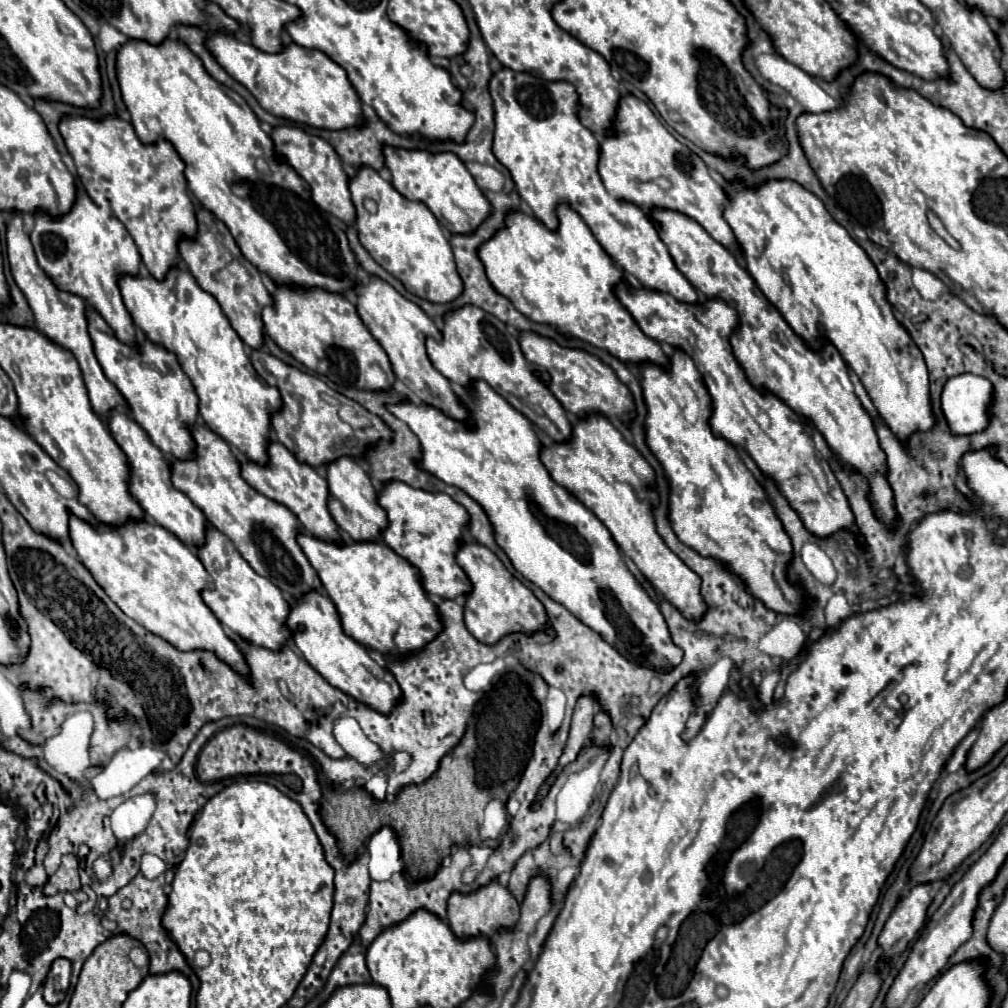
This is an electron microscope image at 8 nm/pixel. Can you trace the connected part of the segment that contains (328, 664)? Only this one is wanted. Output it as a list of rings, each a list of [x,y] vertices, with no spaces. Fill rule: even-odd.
[[[313,591],[305,595],[297,605],[291,605],[291,615],[287,619],[287,625],[293,631],[293,643],[299,647],[307,663],[333,687],[341,689],[345,695],[353,697],[355,701],[367,705],[373,711],[379,711],[381,715],[389,715],[397,703],[401,701],[401,687],[395,681],[393,673],[385,667],[379,667],[363,645],[353,641],[345,635],[341,627],[341,619],[337,613],[337,607],[331,603],[331,599],[321,593]],[[303,625],[305,629],[297,629]]]

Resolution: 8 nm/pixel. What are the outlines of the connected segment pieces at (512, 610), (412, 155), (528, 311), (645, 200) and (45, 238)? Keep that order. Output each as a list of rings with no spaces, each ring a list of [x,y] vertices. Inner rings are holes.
[[[463,543],[457,553],[457,563],[473,583],[473,589],[467,595],[465,603],[465,625],[477,641],[495,645],[511,633],[533,635],[537,631],[543,631],[547,635],[555,635],[555,629],[549,625],[545,607],[517,577],[507,571],[507,567],[493,551],[479,543]]]
[[[385,147],[385,165],[393,175],[393,187],[411,201],[425,203],[439,223],[453,235],[471,235],[489,215],[491,203],[477,187],[465,163],[453,153],[431,155],[427,151],[405,151]]]
[[[559,205],[557,217],[559,229],[549,231],[523,211],[507,215],[505,227],[479,249],[493,287],[511,299],[515,309],[531,321],[551,325],[561,335],[599,347],[623,363],[667,365],[661,345],[643,335],[615,293],[625,273],[603,251],[591,229],[575,211],[567,205]]]
[[[625,95],[621,97],[621,103],[619,103],[619,109],[617,109],[617,121],[615,121],[615,135],[611,137],[605,137],[603,143],[601,143],[601,163],[599,163],[599,173],[601,173],[601,179],[605,183],[605,189],[617,199],[617,201],[623,201],[623,203],[633,203],[641,209],[671,209],[671,211],[679,211],[683,215],[687,215],[689,219],[697,221],[717,243],[721,243],[725,249],[729,249],[737,259],[743,257],[739,245],[737,245],[737,239],[731,231],[731,227],[727,225],[727,221],[723,219],[723,211],[729,203],[729,197],[727,193],[723,191],[723,185],[717,183],[711,175],[709,175],[709,169],[707,165],[703,163],[703,159],[699,155],[695,155],[689,147],[685,147],[683,143],[679,143],[665,127],[663,123],[653,115],[653,111],[643,103],[639,101],[637,97],[633,95]],[[657,177],[665,177],[669,179],[671,187],[667,191],[659,189],[655,185],[655,179]]]
[[[79,189],[73,209],[61,221],[53,221],[45,213],[35,213],[31,243],[41,269],[49,275],[57,289],[81,297],[107,321],[119,341],[129,347],[137,347],[137,329],[121,299],[119,279],[127,275],[139,275],[141,255],[123,223],[111,215],[109,205],[97,207]]]

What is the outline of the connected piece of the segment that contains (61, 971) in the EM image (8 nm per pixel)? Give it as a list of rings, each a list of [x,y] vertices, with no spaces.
[[[63,957],[55,959],[55,963],[45,979],[45,991],[43,991],[43,997],[49,1005],[57,1005],[65,999],[67,989],[69,989],[69,977],[71,977],[71,961],[67,965]]]

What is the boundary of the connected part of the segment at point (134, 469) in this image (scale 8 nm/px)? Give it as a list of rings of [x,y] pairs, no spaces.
[[[113,411],[109,421],[107,421],[107,425],[109,425],[109,431],[111,431],[113,439],[117,441],[117,445],[129,457],[129,463],[131,463],[131,493],[141,503],[141,507],[147,513],[147,517],[151,521],[155,521],[157,525],[161,525],[163,529],[171,531],[181,543],[187,543],[187,545],[193,545],[193,547],[201,547],[205,543],[205,531],[209,527],[209,521],[191,503],[191,499],[187,495],[183,495],[181,491],[177,491],[173,487],[173,483],[171,483],[173,457],[165,455],[163,451],[159,451],[159,447],[155,447],[151,443],[149,435],[135,421],[131,421],[127,413]]]

